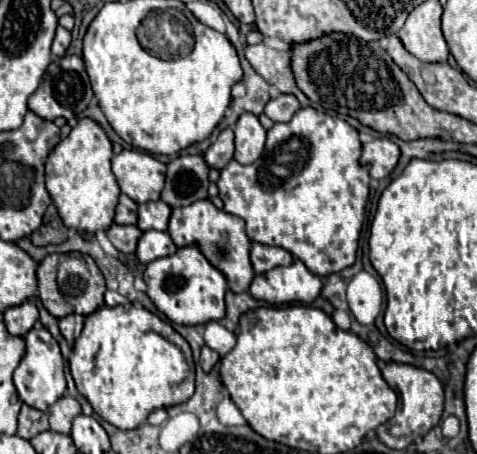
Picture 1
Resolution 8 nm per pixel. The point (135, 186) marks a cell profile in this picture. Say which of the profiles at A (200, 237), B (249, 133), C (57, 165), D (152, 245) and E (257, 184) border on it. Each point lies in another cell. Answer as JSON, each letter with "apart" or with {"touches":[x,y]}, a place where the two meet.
{"A":"apart","B":"apart","C":{"touches":[114,174]},"D":"apart","E":"apart"}

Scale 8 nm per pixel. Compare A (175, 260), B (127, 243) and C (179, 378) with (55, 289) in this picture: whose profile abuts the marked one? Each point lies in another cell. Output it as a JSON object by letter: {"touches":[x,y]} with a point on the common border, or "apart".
{"A":"apart","B":"apart","C":{"touches":[94,310]}}

